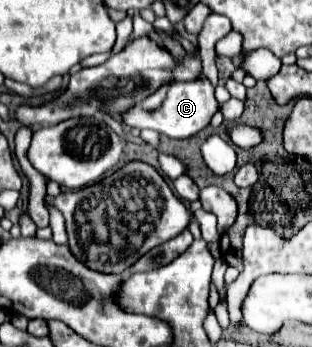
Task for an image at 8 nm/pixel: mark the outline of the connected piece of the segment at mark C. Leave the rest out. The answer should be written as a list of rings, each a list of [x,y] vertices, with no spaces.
[[[205,75],[199,77],[199,81],[173,81],[169,85],[169,93],[167,93],[165,101],[161,103],[161,107],[157,107],[155,111],[145,111],[141,105],[133,105],[131,109],[125,109],[121,113],[121,119],[129,127],[153,129],[171,139],[187,139],[187,137],[193,137],[195,133],[199,133],[201,129],[205,129],[209,125],[211,117],[217,113],[219,103],[213,93],[215,93],[215,87],[209,83],[209,79]]]

